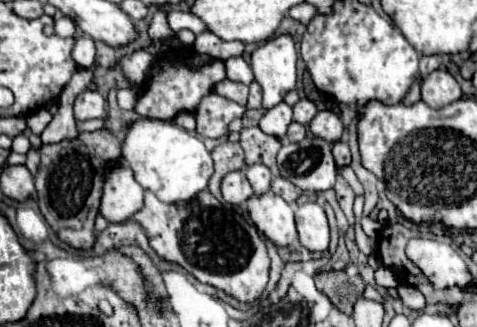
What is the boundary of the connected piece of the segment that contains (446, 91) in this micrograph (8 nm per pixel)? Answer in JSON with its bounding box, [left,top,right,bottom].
[421,70,461,110]

